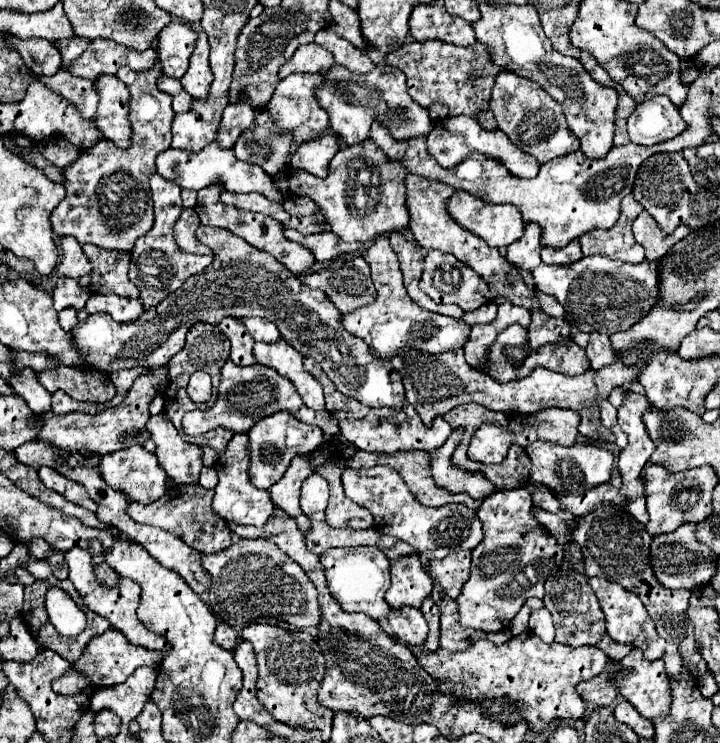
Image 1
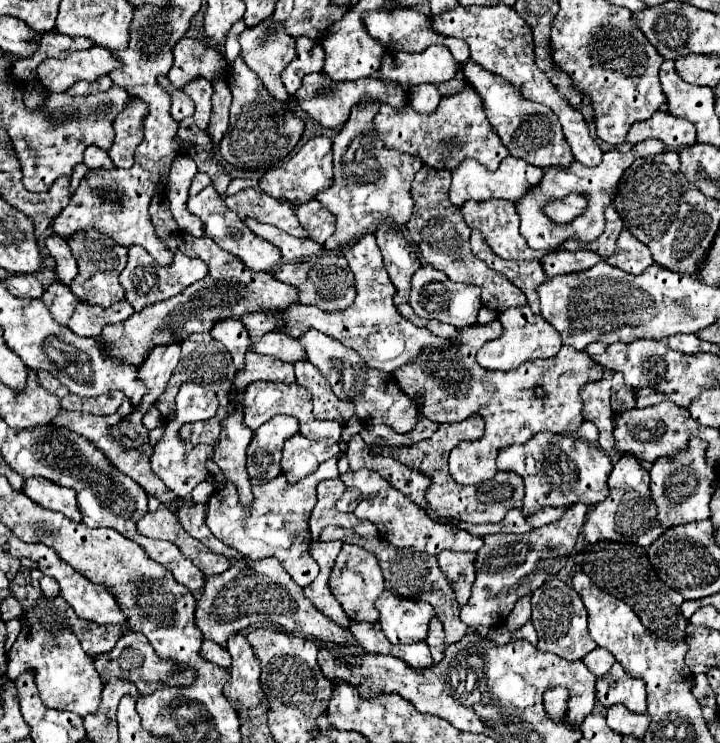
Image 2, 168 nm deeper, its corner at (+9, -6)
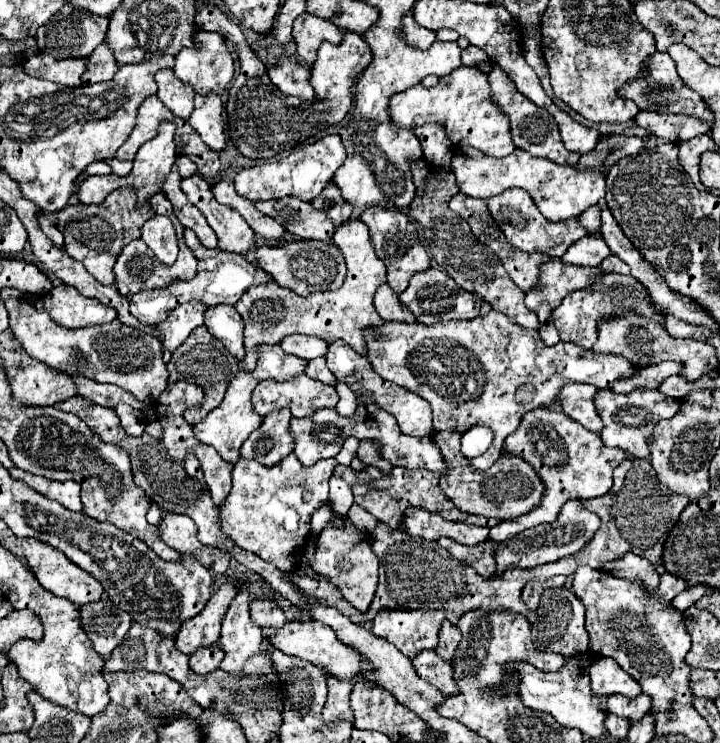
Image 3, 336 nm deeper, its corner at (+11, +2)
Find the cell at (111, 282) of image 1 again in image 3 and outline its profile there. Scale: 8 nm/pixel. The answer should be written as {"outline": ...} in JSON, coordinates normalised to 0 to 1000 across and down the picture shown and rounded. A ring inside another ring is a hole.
{"outline":[[[163,254],[163,260],[154,260],[149,271],[140,276],[113,276],[99,273],[79,289],[79,306],[90,316],[90,338],[99,349],[118,357],[118,362],[143,384],[154,386],[160,384],[160,367],[157,357],[168,341],[168,335],[185,324],[193,322],[193,306],[199,297],[213,292],[210,276],[196,276],[190,281],[190,273],[185,271],[185,260],[179,254]]]}

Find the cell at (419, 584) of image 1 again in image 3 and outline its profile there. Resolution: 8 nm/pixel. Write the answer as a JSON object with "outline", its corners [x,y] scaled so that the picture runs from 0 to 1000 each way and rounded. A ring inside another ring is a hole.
{"outline":[[[529,820],[518,833],[518,852],[524,857],[532,857],[543,863],[560,882],[574,884],[588,873],[604,873],[607,871],[607,847],[613,844],[613,836],[618,828],[610,820]]]}

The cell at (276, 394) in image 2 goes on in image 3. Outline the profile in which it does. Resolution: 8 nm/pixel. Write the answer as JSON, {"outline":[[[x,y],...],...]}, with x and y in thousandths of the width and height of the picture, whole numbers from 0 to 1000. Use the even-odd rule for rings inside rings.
{"outline":[[[413,505],[401,513],[363,513],[351,524],[351,550],[368,561],[382,550],[399,548],[407,561],[432,561],[443,550],[463,550],[471,540],[460,518],[438,513],[426,505]]]}

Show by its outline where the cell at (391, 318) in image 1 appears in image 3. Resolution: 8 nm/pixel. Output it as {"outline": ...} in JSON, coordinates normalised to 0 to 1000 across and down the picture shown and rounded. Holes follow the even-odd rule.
{"outline":[[[488,295],[468,306],[463,316],[463,327],[474,335],[479,351],[482,351],[482,373],[479,381],[463,392],[463,394],[438,394],[429,400],[415,400],[404,389],[388,386],[382,378],[374,378],[368,384],[354,384],[346,386],[338,400],[329,405],[326,416],[340,432],[340,491],[338,497],[349,499],[357,480],[354,480],[354,464],[371,462],[371,464],[385,464],[390,454],[404,451],[404,448],[418,448],[418,451],[438,451],[451,456],[454,462],[474,456],[482,464],[488,464],[496,475],[510,478],[510,462],[507,462],[507,448],[524,443],[535,435],[529,424],[524,421],[518,410],[518,400],[524,389],[538,381],[538,362],[535,354],[521,341],[515,316],[510,303],[501,295]]]}

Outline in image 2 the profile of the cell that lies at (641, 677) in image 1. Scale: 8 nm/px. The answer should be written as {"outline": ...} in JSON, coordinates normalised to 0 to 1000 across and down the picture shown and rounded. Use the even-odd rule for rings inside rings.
{"outline":[[[854,892],[840,911],[829,914],[826,930],[829,930],[829,943],[838,952],[863,946],[882,960],[896,960],[899,954],[896,919],[890,914],[874,911],[860,892]]]}

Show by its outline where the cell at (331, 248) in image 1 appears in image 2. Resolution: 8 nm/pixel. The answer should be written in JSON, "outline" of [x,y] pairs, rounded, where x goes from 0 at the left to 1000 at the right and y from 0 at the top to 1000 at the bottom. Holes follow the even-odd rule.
{"outline":[[[335,292],[335,295],[343,300],[343,306],[354,316],[379,327],[390,338],[393,351],[399,351],[399,354],[410,354],[410,351],[418,351],[424,343],[438,343],[438,341],[449,338],[449,332],[432,322],[410,322],[379,303],[365,303],[360,297],[349,297],[349,292]]]}

